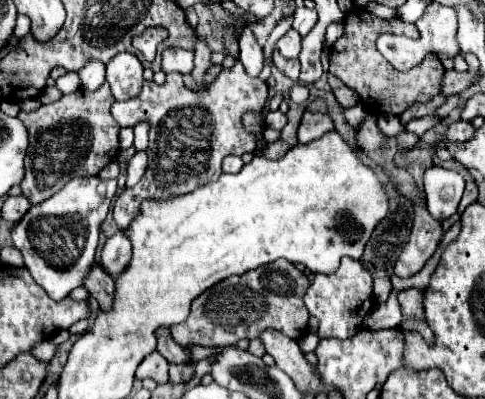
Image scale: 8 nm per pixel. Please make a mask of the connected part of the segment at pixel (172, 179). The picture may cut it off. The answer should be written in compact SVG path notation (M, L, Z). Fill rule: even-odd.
M236 60L236 64L230 70L222 70L220 76L212 84L208 84L208 88L188 90L188 88L184 88L180 74L168 74L166 82L162 86L158 86L156 82L144 82L142 92L138 96L114 102L112 116L118 124L122 124L122 126L136 126L138 122L150 124L150 144L146 150L148 168L146 168L142 180L136 186L126 188L114 202L114 220L116 220L118 228L126 230L130 226L130 222L138 216L140 204L144 200L168 200L174 196L184 196L184 194L196 190L198 186L218 180L218 176L222 174L220 164L226 156L254 152L256 138L242 124L242 116L246 112L254 112L254 114L262 112L266 102L268 102L266 82L262 82L260 78L250 78L240 60Z

